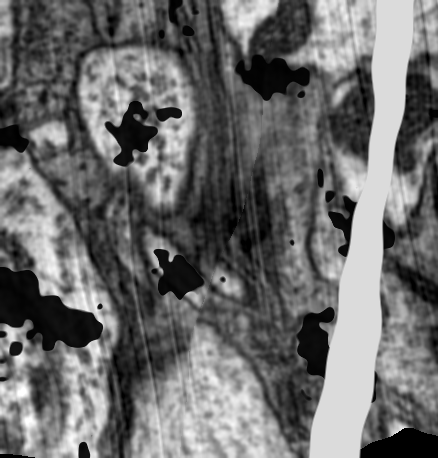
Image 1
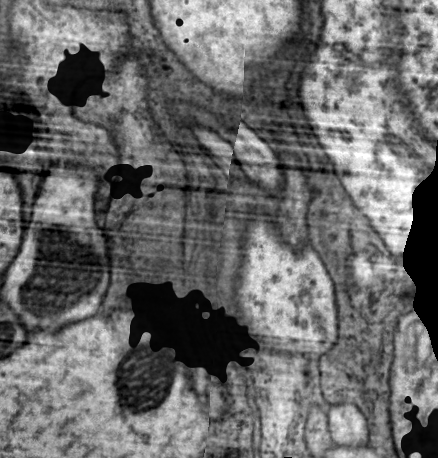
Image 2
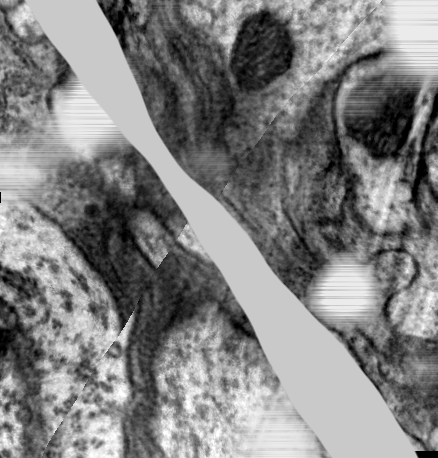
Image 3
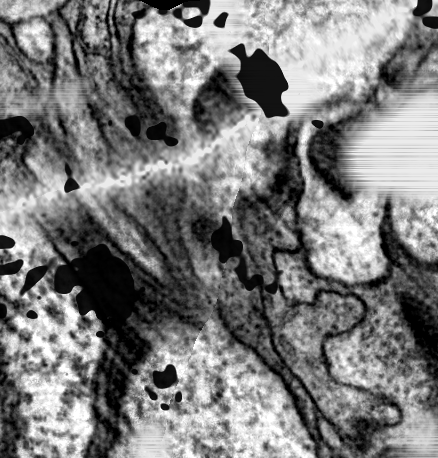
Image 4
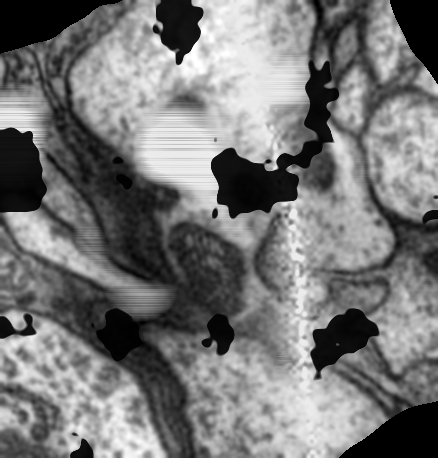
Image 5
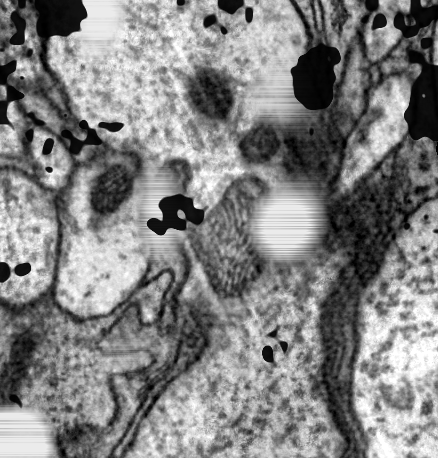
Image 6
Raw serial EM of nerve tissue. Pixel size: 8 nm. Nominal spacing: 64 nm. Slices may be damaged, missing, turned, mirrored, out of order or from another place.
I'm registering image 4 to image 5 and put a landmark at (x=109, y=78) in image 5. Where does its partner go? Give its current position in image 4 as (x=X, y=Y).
(x=171, y=39)

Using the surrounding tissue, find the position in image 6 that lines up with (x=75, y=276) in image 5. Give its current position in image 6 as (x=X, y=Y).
(x=364, y=188)

